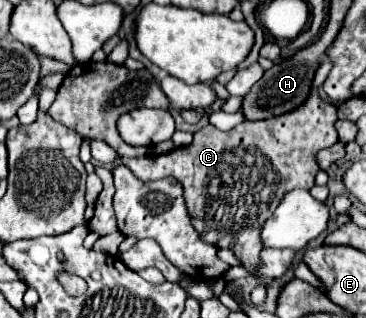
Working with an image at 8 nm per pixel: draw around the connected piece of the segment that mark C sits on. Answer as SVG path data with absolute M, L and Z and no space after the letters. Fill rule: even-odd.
M326 54L321 58L310 96L292 112L256 122L246 120L226 132L208 124L194 134L190 146L174 148L172 152L158 156L122 158L122 164L140 180L176 178L184 188L186 208L202 242L232 250L240 264L252 276L260 278L260 252L264 248L260 232L264 222L276 210L286 192L294 188L310 190L314 186L314 176L320 170L316 154L338 142L338 132L334 128L338 120L338 106L324 102L318 94L318 85L324 83L332 69L332 62L328 60L330 58ZM256 150L260 150L264 160L268 160L278 172L278 184L268 184L268 168L256 168Z

